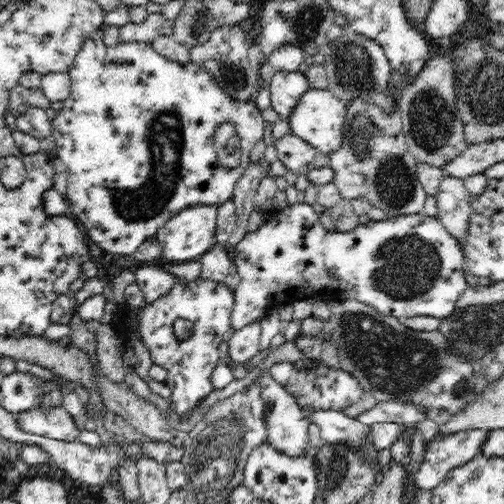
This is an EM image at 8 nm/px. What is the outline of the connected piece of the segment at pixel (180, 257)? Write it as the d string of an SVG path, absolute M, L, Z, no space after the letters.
M194 205L177 212L169 221L161 226L155 235L160 246L160 260L164 262L189 263L197 261L215 243L217 225L217 207L210 205Z

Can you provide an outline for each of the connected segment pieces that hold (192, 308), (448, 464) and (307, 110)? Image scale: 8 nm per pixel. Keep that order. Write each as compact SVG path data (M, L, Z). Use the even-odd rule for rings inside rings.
M199 277L197 280L179 285L167 296L147 305L141 315L139 333L150 349L152 362L168 371L165 382L171 389L170 398L181 419L187 415L190 407L197 405L214 390L210 378L220 363L218 344L231 328L233 306L234 295L228 291L224 283ZM177 318L194 323L193 334L183 341L176 339L172 330L172 323Z
M468 429L451 433L437 433L425 442L424 455L414 482L422 490L431 491L456 467L481 454L481 444L487 431Z
M310 89L301 96L288 116L288 128L294 136L305 140L319 152L330 155L341 145L346 113L347 105L343 97L336 97L327 90Z

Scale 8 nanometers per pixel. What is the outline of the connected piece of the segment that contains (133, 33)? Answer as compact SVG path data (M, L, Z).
M161 12L150 13L140 22L130 21L119 28L120 43L142 42L151 45L152 40L168 36L174 30L174 21L168 20Z

